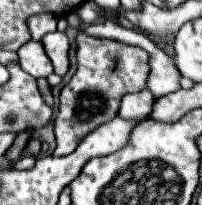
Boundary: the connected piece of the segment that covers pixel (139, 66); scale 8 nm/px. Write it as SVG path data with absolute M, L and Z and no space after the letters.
M83 32L77 34L77 70L69 84L61 90L61 104L59 114L55 118L55 136L57 136L57 156L69 154L77 148L77 144L87 136L87 132L93 132L99 128L99 124L105 124L107 120L113 120L119 112L119 102L129 92L141 92L145 88L145 80L149 74L147 64L147 52L137 46L127 46L117 40L105 40L105 38L93 38Z

